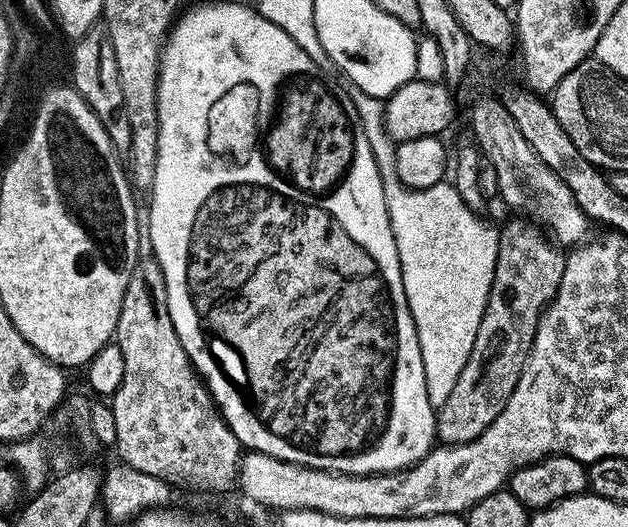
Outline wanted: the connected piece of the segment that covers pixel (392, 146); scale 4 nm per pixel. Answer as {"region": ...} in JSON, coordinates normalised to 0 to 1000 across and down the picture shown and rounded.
{"region":[[[561,159],[553,175],[559,195],[565,195],[565,211],[572,211],[578,256],[584,256],[591,294],[597,294],[604,317],[623,438],[635,476],[642,552],[667,636],[680,757],[691,772],[701,772],[712,765],[712,750],[718,750],[725,719],[731,719],[731,704],[737,704],[744,674],[750,674],[772,577],[779,573],[795,442],[731,378],[731,362],[713,342],[704,340],[678,359],[653,359],[639,345],[632,323],[634,269],[613,254],[611,190],[581,178]]]}

